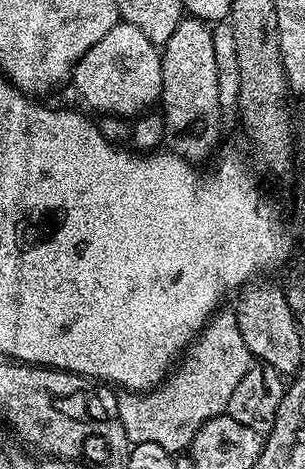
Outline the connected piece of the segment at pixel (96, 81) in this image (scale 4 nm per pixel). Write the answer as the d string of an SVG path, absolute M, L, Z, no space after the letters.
M119 20L118 24L96 43L96 47L88 47L84 55L76 63L72 86L95 109L98 115L114 114L125 119L134 119L159 104L162 95L162 54L159 46L153 45L132 23Z

